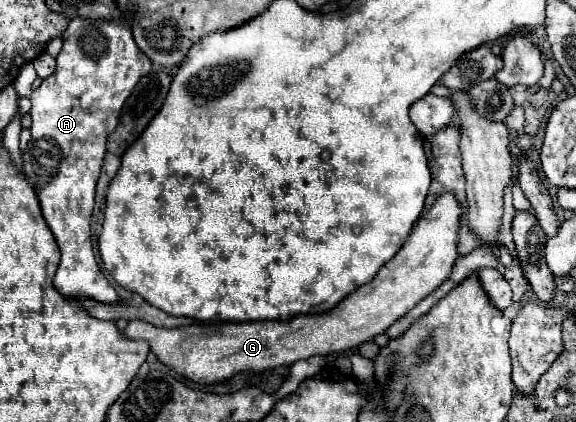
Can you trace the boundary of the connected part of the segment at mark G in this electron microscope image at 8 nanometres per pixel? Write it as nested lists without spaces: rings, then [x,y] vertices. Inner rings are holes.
[[[446,192],[442,194],[436,204],[428,210],[426,216],[418,220],[418,224],[412,230],[412,236],[406,240],[406,244],[398,250],[398,254],[386,262],[380,272],[374,276],[372,282],[360,286],[354,290],[354,294],[346,296],[342,302],[336,304],[332,312],[322,314],[300,314],[294,316],[288,322],[224,322],[224,324],[210,324],[210,326],[190,326],[190,328],[156,328],[144,320],[132,320],[128,322],[124,334],[132,340],[148,340],[150,350],[158,356],[160,362],[174,368],[178,374],[192,382],[200,384],[214,384],[232,378],[238,372],[262,372],[268,368],[278,366],[292,366],[296,360],[310,358],[314,354],[326,356],[332,352],[344,352],[344,350],[356,350],[360,344],[372,340],[374,336],[382,334],[392,326],[396,320],[400,320],[408,310],[412,310],[422,298],[426,298],[432,290],[436,290],[452,270],[452,264],[456,262],[456,240],[458,240],[458,226],[460,226],[460,210],[456,198]]]

